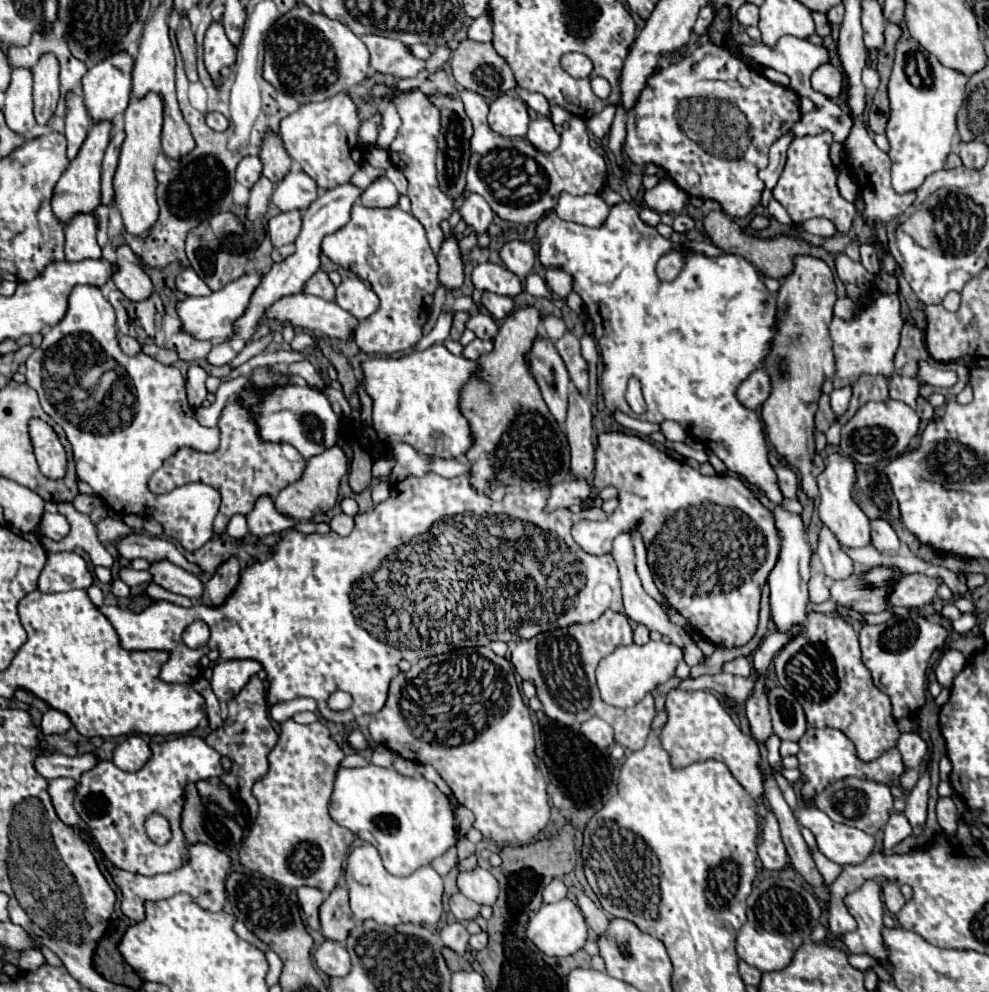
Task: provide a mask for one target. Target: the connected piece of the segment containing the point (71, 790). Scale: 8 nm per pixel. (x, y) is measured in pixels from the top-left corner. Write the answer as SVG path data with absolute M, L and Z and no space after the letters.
M53 779L49 781L49 795L53 799L55 811L63 823L75 827L75 829L87 829L87 825L81 823L77 811L73 809L73 797L75 797L77 781L73 779Z

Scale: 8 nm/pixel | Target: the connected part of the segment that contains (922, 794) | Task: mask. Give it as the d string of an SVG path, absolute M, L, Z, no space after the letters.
M923 771L917 785L905 799L905 815L913 827L913 837L919 837L925 827L925 815L927 815L927 791L929 791L929 773Z

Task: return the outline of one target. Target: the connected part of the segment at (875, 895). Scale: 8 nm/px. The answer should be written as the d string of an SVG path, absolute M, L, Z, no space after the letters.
M865 881L861 889L849 893L845 897L845 905L849 913L857 921L857 931L847 933L843 937L849 953L869 955L877 959L889 975L893 975L893 967L889 963L889 949L883 943L883 899L881 887L875 881Z

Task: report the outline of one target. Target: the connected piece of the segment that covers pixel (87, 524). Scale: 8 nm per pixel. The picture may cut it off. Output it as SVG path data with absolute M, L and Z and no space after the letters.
M59 503L59 513L67 517L71 531L65 539L61 539L59 543L51 541L51 539L41 539L43 547L47 551L73 551L75 547L83 547L89 555L93 565L103 565L103 567L113 567L115 559L111 557L111 553L99 543L97 539L97 529L91 523L91 519L79 511L75 511L75 507L71 503Z

